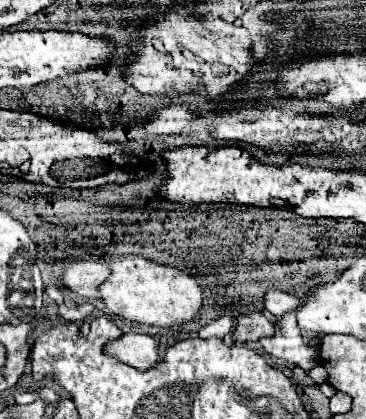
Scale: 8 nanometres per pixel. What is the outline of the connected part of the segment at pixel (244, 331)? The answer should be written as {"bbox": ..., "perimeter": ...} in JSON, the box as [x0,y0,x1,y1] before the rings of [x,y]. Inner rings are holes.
{"bbox":[235,313,275,343],"perimeter":[[[251,313],[237,317],[237,327],[235,327],[235,339],[239,343],[245,341],[259,341],[263,337],[273,337],[275,327],[269,319],[265,319],[261,313]]]}

